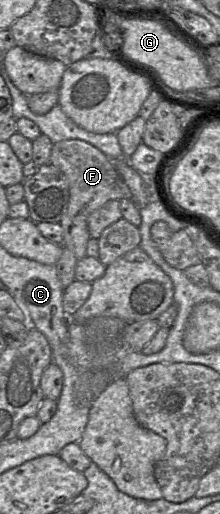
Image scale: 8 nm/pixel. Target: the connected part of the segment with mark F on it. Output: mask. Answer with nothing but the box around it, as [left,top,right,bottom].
[49,139,129,260]

